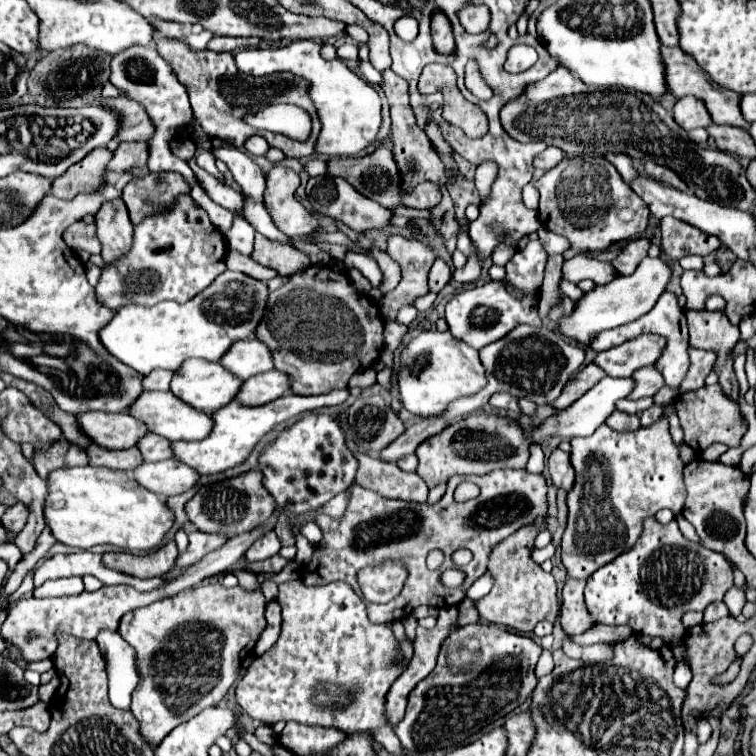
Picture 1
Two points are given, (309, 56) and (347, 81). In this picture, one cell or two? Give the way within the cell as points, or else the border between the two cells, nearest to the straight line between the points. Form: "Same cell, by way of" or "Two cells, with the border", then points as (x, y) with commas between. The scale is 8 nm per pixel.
Same cell, by way of (326, 75)

